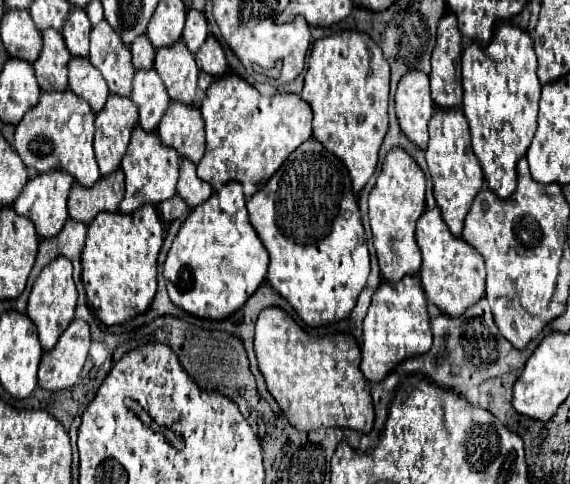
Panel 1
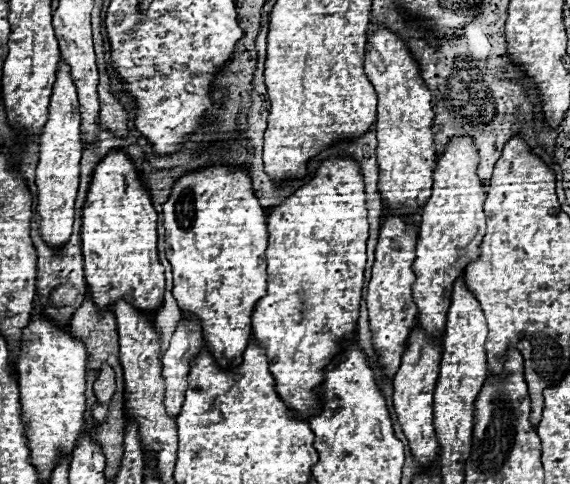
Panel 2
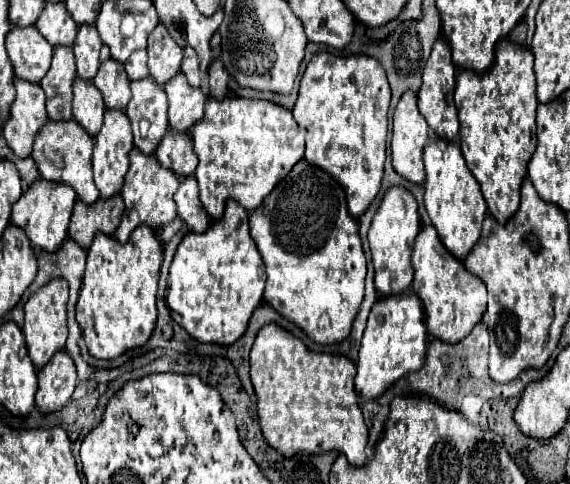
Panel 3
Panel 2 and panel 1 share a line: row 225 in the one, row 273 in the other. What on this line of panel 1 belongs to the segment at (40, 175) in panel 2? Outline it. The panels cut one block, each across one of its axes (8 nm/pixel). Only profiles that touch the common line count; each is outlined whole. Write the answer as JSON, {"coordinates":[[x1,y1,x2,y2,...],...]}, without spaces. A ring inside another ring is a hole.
{"coordinates":[[56,258,54,262,50,262,50,266,42,268,42,274,36,278,28,298,28,316,38,328,40,344,44,350,54,348,60,334,66,330,70,320,74,320,76,300,78,300,78,294,72,280,72,262,68,258]]}

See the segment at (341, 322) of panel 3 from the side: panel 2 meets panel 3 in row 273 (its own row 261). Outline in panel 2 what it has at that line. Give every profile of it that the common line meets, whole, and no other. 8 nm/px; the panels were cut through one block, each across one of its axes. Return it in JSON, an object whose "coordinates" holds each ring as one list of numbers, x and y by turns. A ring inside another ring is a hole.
{"coordinates":[[350,156,322,160,312,180,270,210,268,232,268,292,254,306,252,330,254,338,266,348,276,392,294,414,306,420,310,412,318,412,314,388,322,384,322,368,338,354,338,344,356,334,368,240,366,192,360,164]]}

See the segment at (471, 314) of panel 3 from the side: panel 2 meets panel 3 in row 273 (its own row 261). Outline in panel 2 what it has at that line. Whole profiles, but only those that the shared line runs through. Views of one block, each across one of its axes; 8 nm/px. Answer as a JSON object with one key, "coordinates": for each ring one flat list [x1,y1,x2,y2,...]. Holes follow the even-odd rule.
{"coordinates":[[470,136,452,138,442,156,436,162,432,196,422,206,422,222,416,246,416,260,412,270,416,274,414,302,418,306,418,324,434,338,440,338,444,332,444,322,450,306,450,294,454,280,462,276,466,264,472,258,478,258,478,244,482,242,486,230,484,200,486,190,476,174,478,168,478,150]]}

